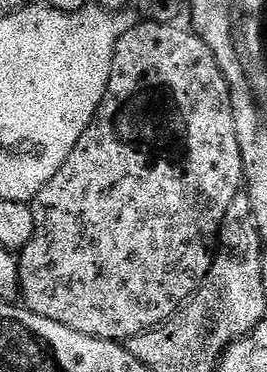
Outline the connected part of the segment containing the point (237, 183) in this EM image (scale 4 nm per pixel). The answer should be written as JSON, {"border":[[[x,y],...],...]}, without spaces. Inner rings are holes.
{"border":[[[137,21],[130,31],[125,31],[116,36],[113,45],[113,60],[111,61],[111,69],[109,70],[109,84],[105,90],[105,96],[102,97],[100,105],[97,106],[97,114],[94,115],[89,126],[85,128],[85,132],[79,137],[79,141],[71,149],[71,153],[63,161],[61,168],[55,173],[55,177],[51,177],[51,181],[47,181],[47,185],[43,185],[43,189],[39,189],[39,193],[31,201],[33,209],[33,236],[29,244],[19,252],[17,259],[17,285],[19,288],[19,299],[26,311],[35,313],[39,317],[47,317],[51,321],[55,321],[59,325],[67,325],[67,329],[75,329],[75,333],[83,333],[87,337],[95,337],[96,339],[112,339],[114,341],[128,341],[136,339],[138,335],[142,335],[144,331],[150,331],[152,327],[158,327],[165,319],[170,319],[180,307],[185,304],[185,300],[192,297],[197,286],[203,282],[206,273],[209,271],[211,262],[211,244],[214,242],[217,230],[221,227],[223,217],[227,213],[227,209],[233,204],[234,199],[238,198],[239,188],[243,183],[243,168],[241,165],[241,150],[239,149],[239,141],[235,133],[235,125],[233,124],[233,109],[229,105],[229,86],[225,82],[225,76],[221,74],[217,63],[214,61],[213,54],[209,46],[195,33],[188,30],[180,31],[179,26],[170,25],[168,23],[152,23],[146,21]]]}

